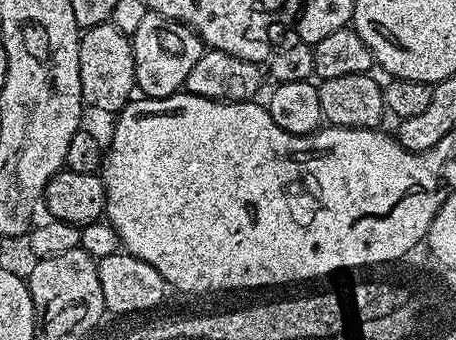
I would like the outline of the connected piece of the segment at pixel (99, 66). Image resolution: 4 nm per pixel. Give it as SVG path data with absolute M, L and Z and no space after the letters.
M107 21L85 28L80 35L80 89L87 108L117 113L131 102L136 91L134 81L134 44L131 36L120 33Z

